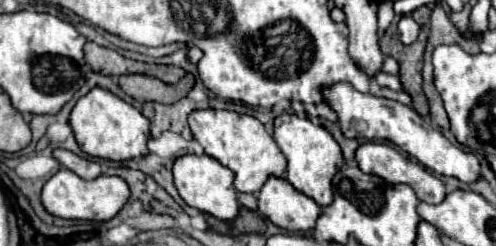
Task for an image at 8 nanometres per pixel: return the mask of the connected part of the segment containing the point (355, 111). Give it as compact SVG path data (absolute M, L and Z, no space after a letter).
M347 82L323 86L321 94L325 102L331 106L331 110L337 114L337 124L345 138L355 138L359 142L389 140L395 146L399 146L403 152L407 152L409 156L417 158L425 168L431 168L433 172L441 176L453 176L453 178L459 178L461 182L475 182L479 178L477 156L453 146L439 130L432 126L430 116L423 118L409 106L387 100L387 98L361 94Z

